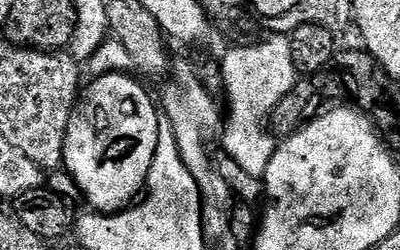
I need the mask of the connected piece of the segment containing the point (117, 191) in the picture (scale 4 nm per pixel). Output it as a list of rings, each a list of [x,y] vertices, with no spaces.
[[[105,73],[86,84],[77,98],[67,123],[63,169],[73,177],[80,196],[89,200],[90,210],[106,215],[120,213],[146,188],[158,143],[159,109],[154,98],[149,98],[135,78]]]

